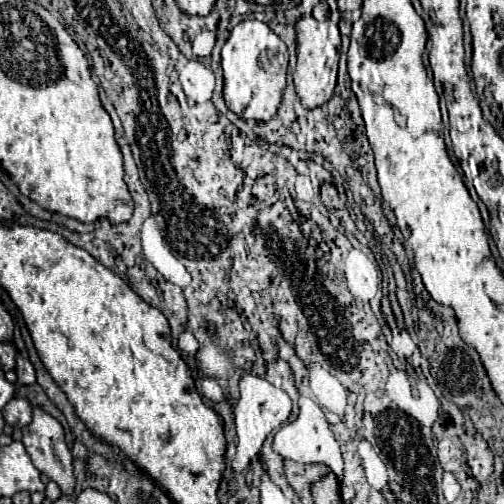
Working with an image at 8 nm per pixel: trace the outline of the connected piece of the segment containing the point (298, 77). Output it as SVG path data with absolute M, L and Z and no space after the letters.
M307 15L297 23L297 69L293 73L293 81L301 105L305 109L321 107L331 99L333 91L329 91L329 83L331 83L331 71L337 69L339 63L339 45L341 45L339 29L329 19L319 23L311 15Z

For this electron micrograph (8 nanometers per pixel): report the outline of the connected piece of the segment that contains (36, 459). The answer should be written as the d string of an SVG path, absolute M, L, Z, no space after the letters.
M33 407L33 421L29 423L29 427L23 427L23 445L25 445L33 465L41 473L47 473L49 479L53 479L61 487L61 493L65 493L65 495L73 493L75 477L73 477L73 465L71 465L71 451L65 443L65 433L57 419L53 419L41 407Z

